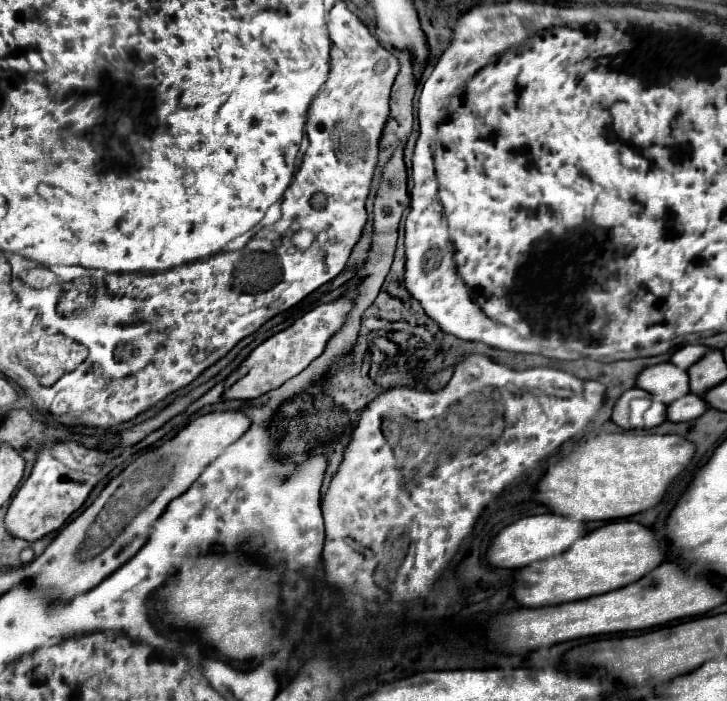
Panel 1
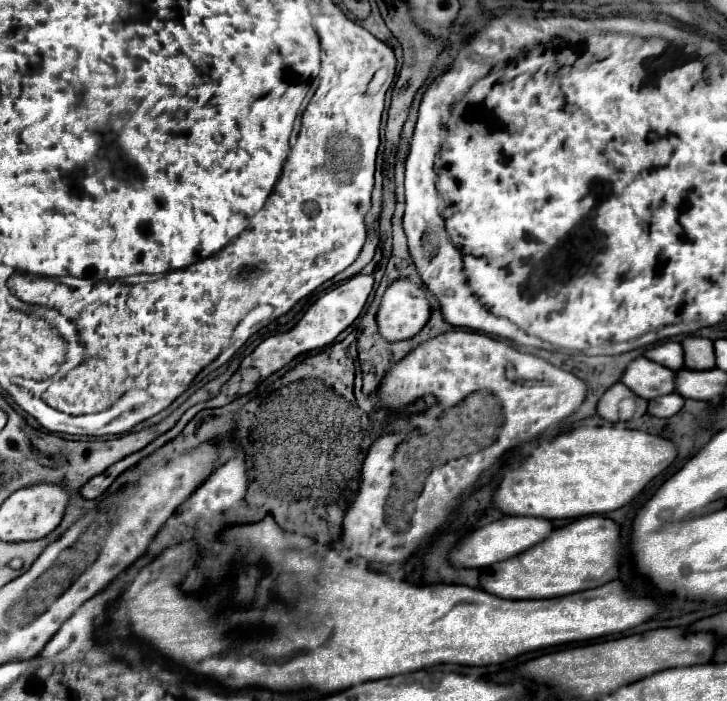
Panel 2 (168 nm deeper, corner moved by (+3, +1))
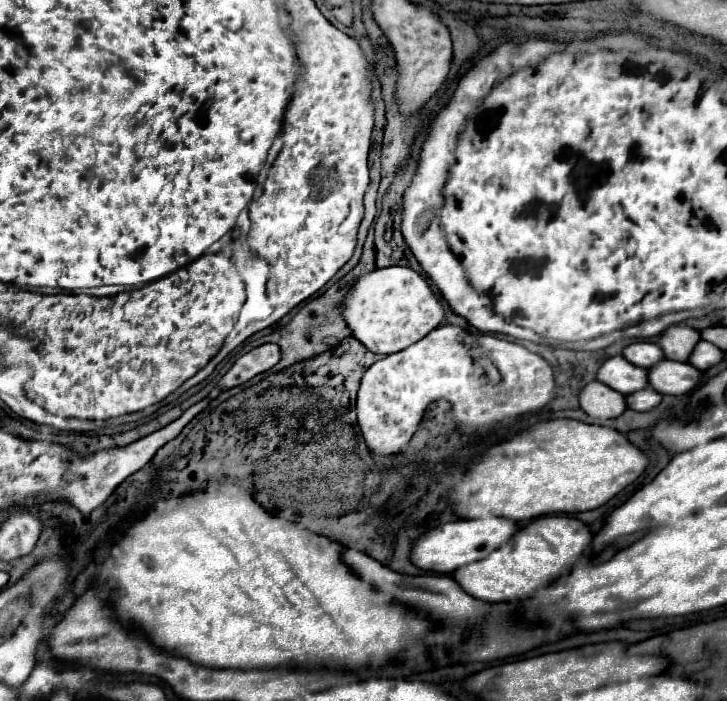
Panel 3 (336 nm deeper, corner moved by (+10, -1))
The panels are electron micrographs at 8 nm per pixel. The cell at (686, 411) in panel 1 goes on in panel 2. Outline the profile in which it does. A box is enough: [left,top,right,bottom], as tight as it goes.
[648,393,684,419]

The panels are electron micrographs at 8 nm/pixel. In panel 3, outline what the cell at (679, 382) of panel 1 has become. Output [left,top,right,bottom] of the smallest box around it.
[597,355,647,395]

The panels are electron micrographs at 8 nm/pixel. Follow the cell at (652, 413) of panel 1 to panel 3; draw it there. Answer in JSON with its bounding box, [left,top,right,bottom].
[579,381,627,419]

